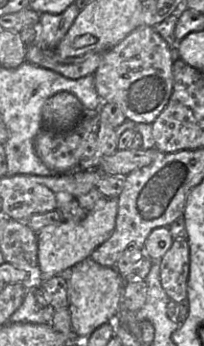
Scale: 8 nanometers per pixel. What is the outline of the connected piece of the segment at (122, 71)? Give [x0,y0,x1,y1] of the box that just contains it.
[94,26,173,124]

